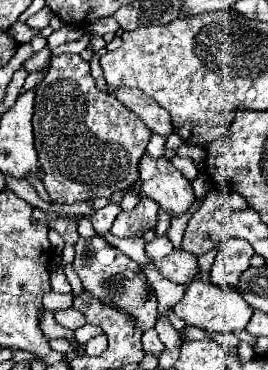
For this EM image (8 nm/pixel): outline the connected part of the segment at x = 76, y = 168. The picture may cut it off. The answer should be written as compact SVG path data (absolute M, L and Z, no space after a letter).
M62 54L52 58L50 70L36 86L36 106L34 106L34 140L38 152L38 166L42 168L42 182L50 198L58 204L74 204L90 198L108 198L110 194L128 188L138 180L138 160L144 156L146 144L152 132L144 122L130 112L116 98L100 92L90 74L90 64L80 54Z

